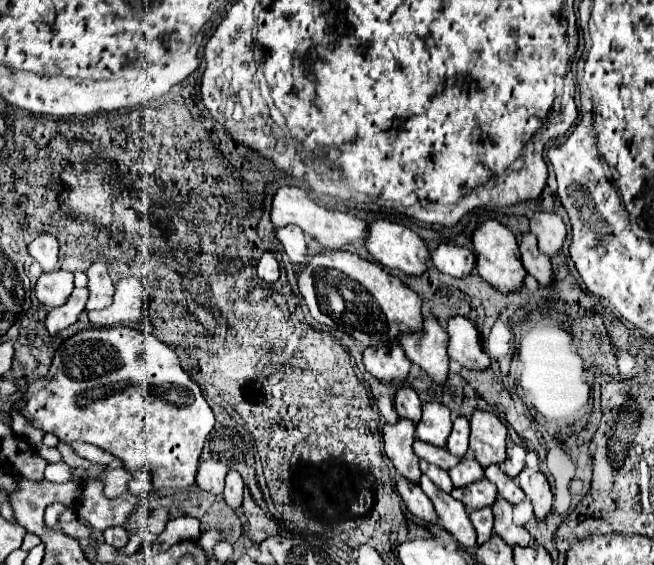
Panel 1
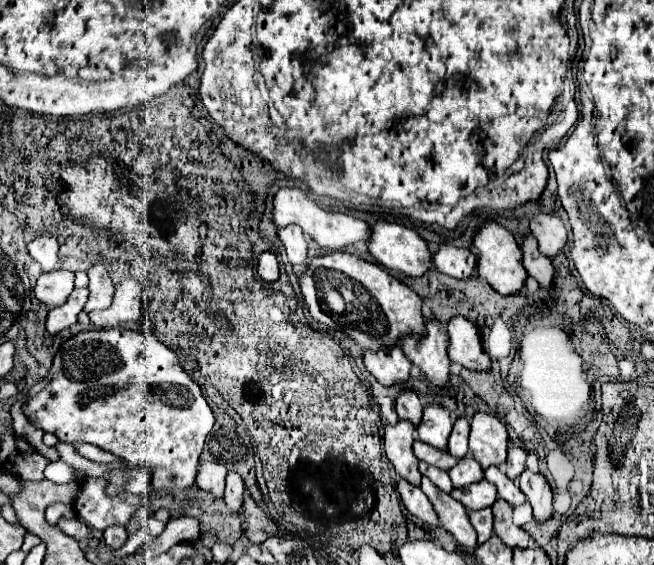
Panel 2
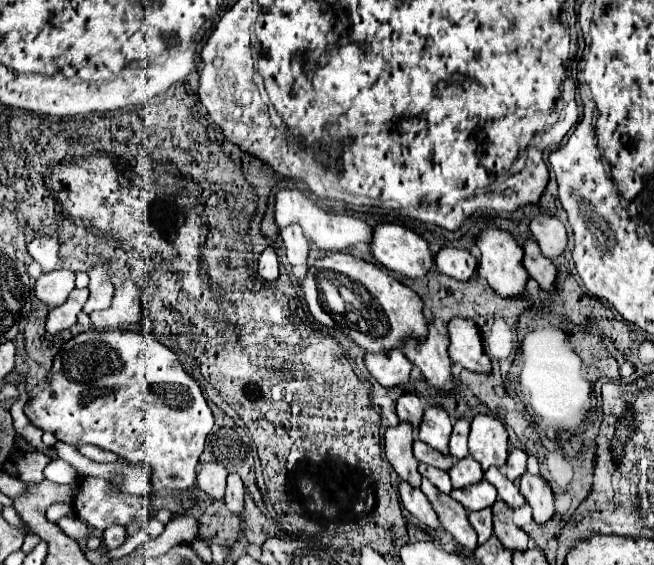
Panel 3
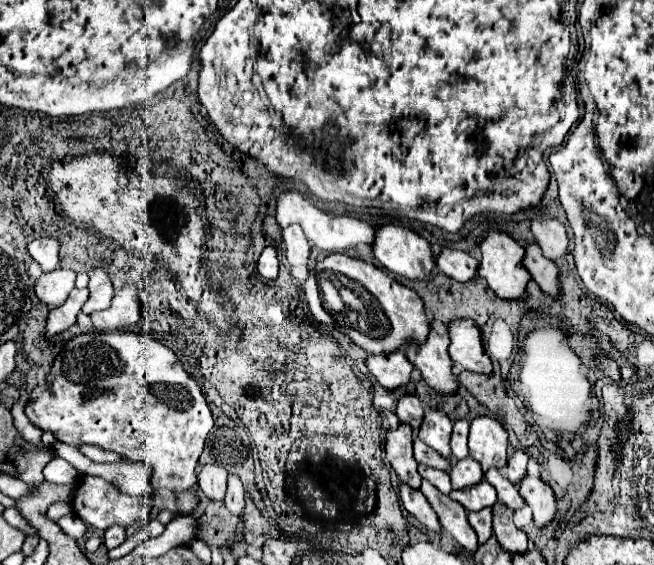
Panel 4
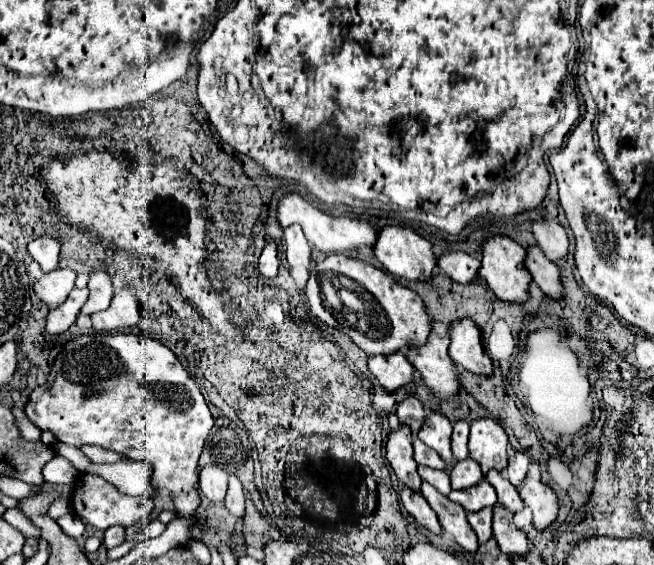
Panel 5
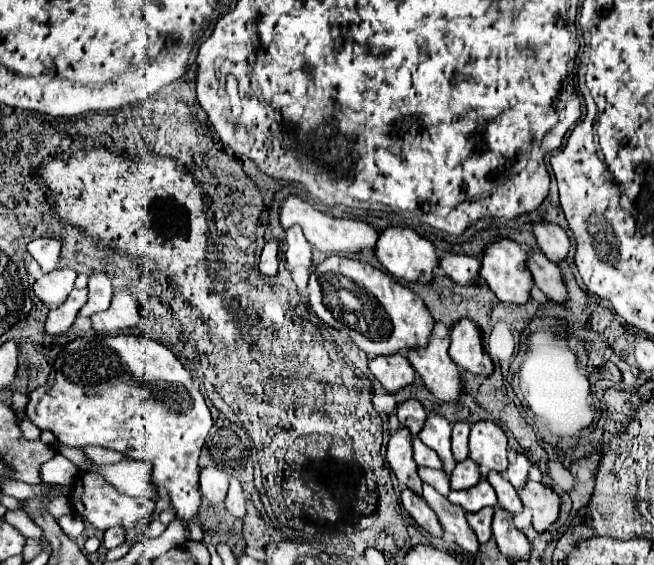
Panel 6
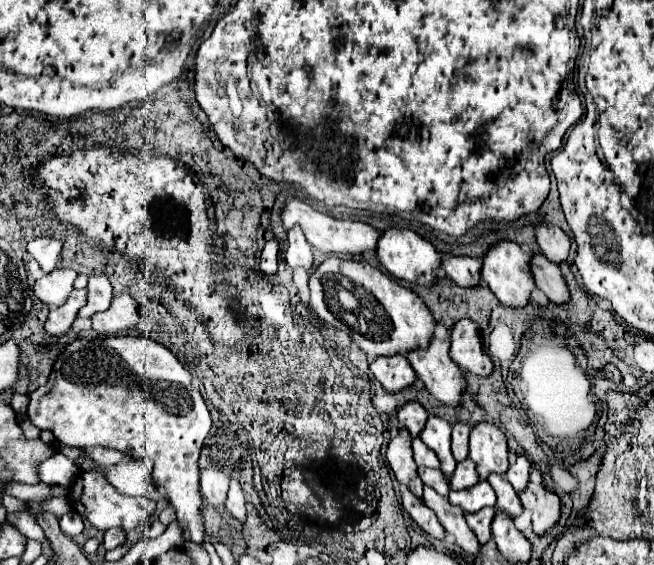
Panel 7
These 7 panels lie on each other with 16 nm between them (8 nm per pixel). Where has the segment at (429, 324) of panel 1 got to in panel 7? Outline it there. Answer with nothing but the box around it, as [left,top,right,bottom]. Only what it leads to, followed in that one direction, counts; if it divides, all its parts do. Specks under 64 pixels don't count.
[406,338,466,408]

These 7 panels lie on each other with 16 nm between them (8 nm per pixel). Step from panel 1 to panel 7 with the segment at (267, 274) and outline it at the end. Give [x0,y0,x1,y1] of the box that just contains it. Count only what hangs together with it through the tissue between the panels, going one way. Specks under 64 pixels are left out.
[260,240,278,274]

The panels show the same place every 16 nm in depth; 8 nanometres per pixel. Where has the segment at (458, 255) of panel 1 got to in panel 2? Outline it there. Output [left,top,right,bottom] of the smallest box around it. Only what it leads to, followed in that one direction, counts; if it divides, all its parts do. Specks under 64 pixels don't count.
[434,244,476,280]

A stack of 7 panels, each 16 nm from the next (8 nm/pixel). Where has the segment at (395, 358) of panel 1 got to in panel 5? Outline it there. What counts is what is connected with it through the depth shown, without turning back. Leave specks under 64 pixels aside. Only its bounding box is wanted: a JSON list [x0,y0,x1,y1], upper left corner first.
[368,352,414,392]

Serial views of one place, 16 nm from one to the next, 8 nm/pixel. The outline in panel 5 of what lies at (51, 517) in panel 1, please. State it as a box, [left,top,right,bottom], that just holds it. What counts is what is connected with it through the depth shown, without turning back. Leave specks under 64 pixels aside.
[48,499,72,520]

